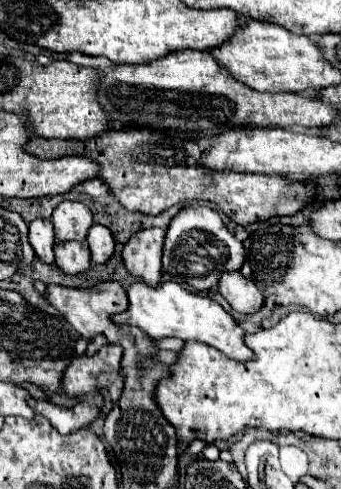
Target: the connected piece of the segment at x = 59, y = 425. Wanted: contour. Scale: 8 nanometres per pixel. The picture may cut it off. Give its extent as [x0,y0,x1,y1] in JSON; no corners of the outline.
[36,392,104,434]

